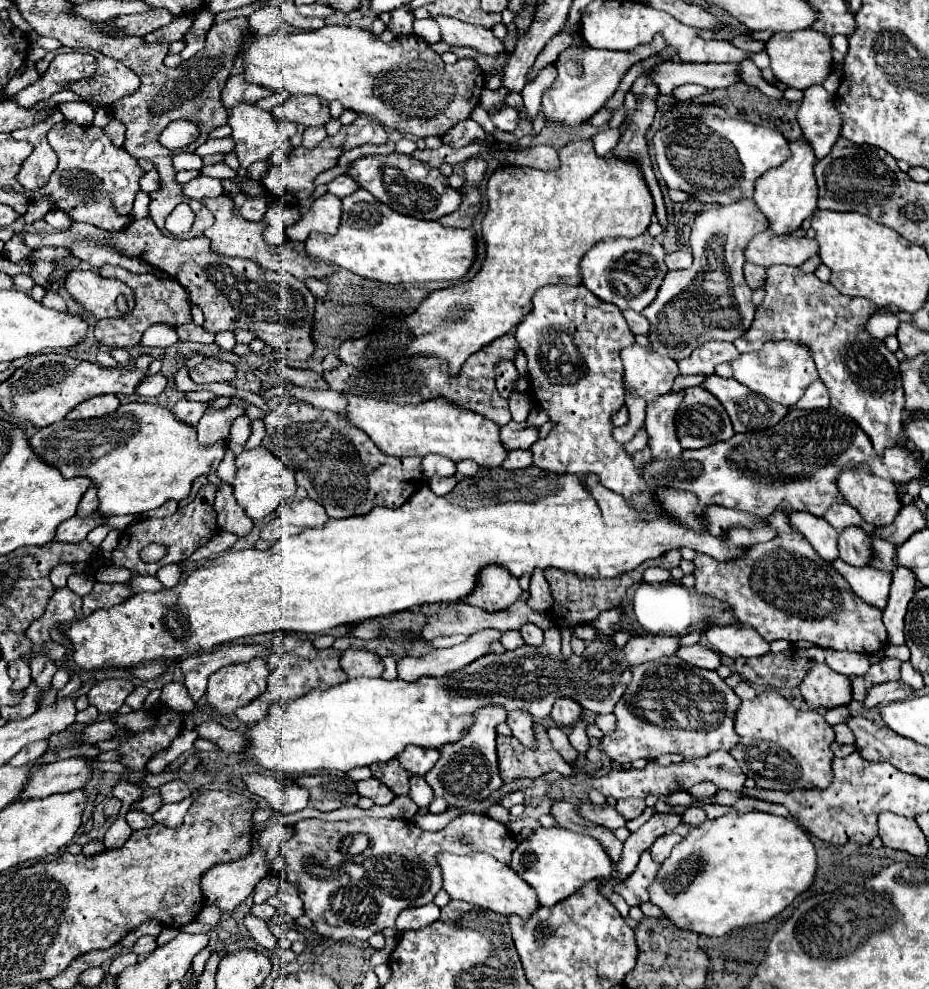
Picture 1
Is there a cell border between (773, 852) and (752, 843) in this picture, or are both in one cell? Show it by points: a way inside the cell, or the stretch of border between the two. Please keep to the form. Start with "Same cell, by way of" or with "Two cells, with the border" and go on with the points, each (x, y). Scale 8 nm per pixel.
Same cell, by way of (763, 845)

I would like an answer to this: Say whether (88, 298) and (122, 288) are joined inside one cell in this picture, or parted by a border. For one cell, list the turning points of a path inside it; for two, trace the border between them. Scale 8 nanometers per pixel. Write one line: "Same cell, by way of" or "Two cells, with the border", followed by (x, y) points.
Same cell, by way of (105, 292)

